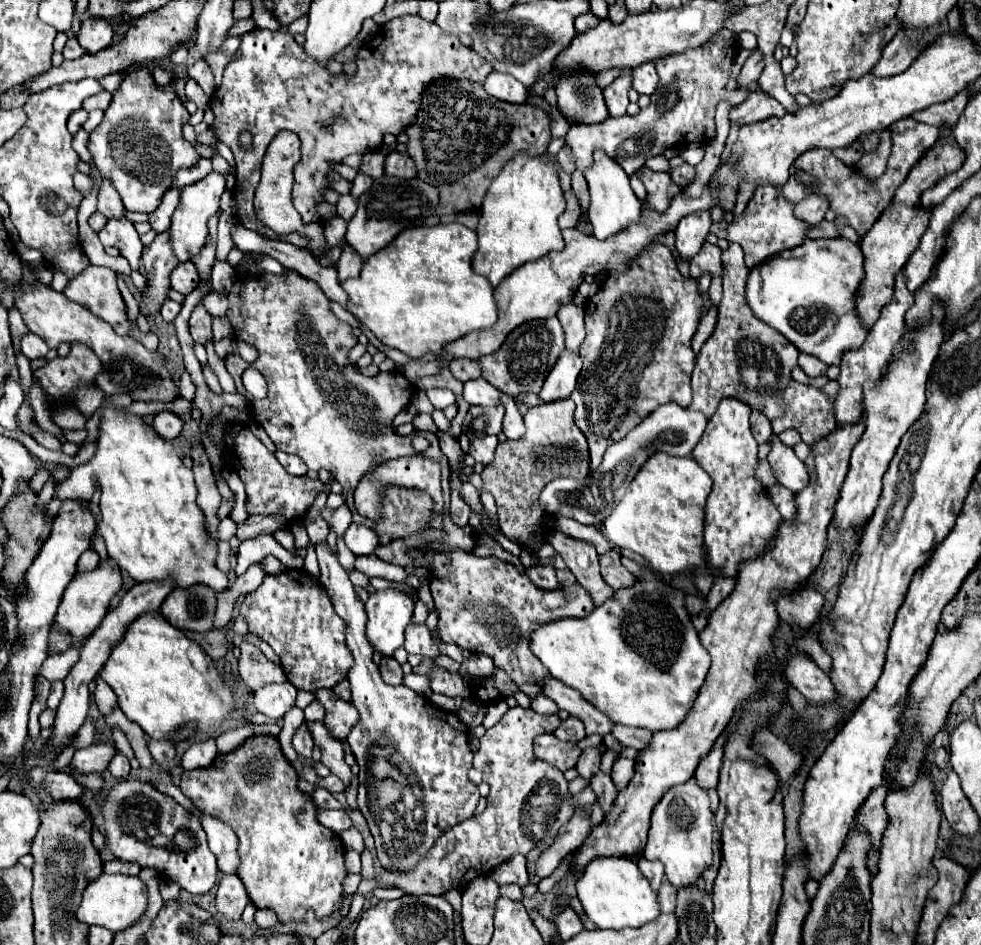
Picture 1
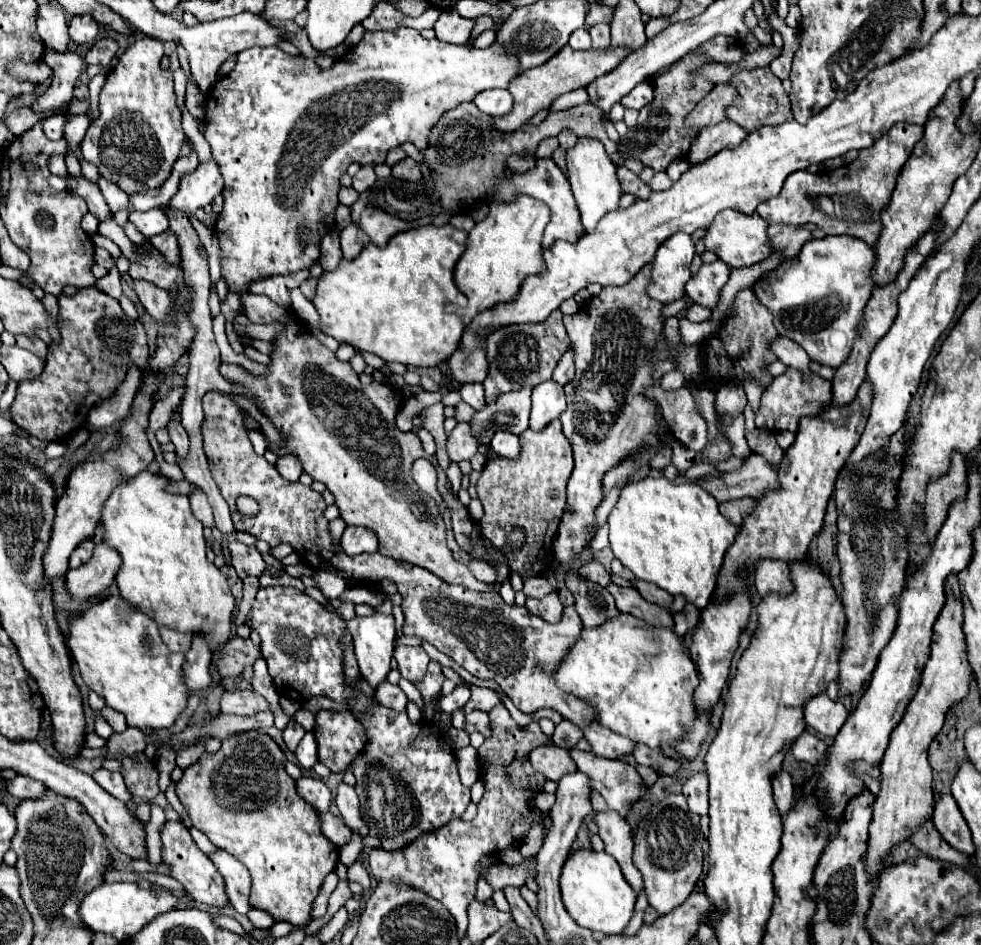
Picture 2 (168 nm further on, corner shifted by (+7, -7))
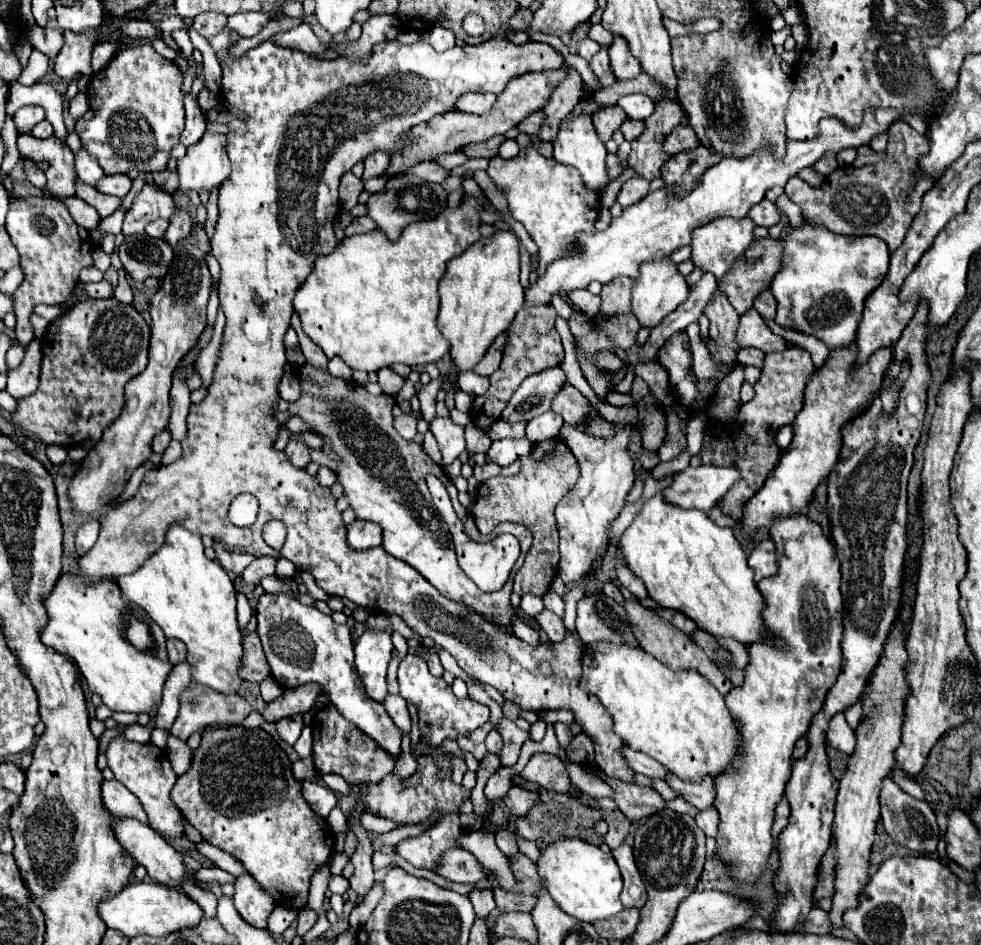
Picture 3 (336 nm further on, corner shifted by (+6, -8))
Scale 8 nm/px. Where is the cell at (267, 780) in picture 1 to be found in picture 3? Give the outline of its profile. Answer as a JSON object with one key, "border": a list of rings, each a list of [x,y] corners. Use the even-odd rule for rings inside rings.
{"border":[[[230,726],[230,728],[222,728],[222,730],[214,730],[214,732],[204,732],[204,734],[202,734],[202,744],[194,750],[192,766],[190,766],[190,770],[188,770],[184,776],[178,778],[178,782],[174,784],[174,788],[172,788],[172,792],[170,792],[170,798],[172,798],[172,802],[178,806],[178,810],[186,816],[186,820],[202,834],[202,838],[204,838],[206,842],[210,842],[212,846],[216,846],[216,848],[232,854],[234,858],[238,858],[238,860],[244,864],[244,868],[248,870],[248,874],[254,876],[254,880],[260,884],[260,888],[262,888],[276,904],[302,910],[302,908],[306,908],[306,902],[308,902],[308,888],[310,888],[310,878],[312,878],[312,874],[314,874],[320,866],[324,866],[324,864],[330,860],[330,856],[334,854],[336,834],[330,830],[330,826],[328,826],[328,822],[326,822],[324,818],[320,818],[320,816],[316,816],[316,814],[312,812],[312,808],[310,808],[310,806],[306,804],[306,800],[302,798],[302,790],[300,790],[300,788],[302,788],[300,782],[294,780],[294,776],[292,776],[290,760],[288,760],[286,752],[278,746],[278,742],[276,742],[270,734],[266,734],[262,728],[252,728],[252,730],[248,730],[248,728],[242,728],[242,726]]]}

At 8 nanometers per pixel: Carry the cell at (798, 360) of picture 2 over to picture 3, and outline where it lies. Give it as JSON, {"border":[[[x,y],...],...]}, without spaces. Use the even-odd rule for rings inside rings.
{"border":[[[754,308],[744,316],[740,316],[740,324],[736,330],[736,344],[740,348],[758,348],[764,354],[784,352],[788,348],[788,342],[782,336],[776,336]]]}

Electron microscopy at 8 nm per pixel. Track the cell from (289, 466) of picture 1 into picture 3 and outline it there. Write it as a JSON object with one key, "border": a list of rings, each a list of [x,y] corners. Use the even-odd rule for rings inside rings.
{"border":[[[290,440],[286,444],[286,450],[284,450],[286,458],[292,462],[292,466],[296,468],[306,468],[306,464],[310,462],[310,448],[304,444],[304,442],[298,442],[298,440]]]}

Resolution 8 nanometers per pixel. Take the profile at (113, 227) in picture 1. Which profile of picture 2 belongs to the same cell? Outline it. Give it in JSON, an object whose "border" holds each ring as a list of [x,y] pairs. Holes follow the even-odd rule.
{"border":[[[67,175],[67,191],[79,195],[81,199],[85,199],[89,211],[97,217],[97,219],[105,219],[109,217],[109,207],[99,191],[99,187],[95,183],[91,183],[89,179],[85,177],[73,177],[73,175]]]}

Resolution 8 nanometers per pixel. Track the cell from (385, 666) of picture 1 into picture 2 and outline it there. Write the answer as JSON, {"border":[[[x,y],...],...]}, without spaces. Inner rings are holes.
{"border":[[[389,681],[379,683],[379,687],[375,689],[375,699],[377,699],[379,705],[389,707],[393,711],[405,711],[405,707],[407,707],[407,697],[401,691],[401,687],[391,685]]]}

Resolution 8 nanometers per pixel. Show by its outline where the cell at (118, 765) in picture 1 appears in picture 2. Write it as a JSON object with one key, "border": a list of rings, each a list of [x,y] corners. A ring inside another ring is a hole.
{"border":[[[99,769],[93,773],[93,779],[109,793],[113,795],[115,799],[123,801],[125,805],[129,805],[133,799],[131,799],[131,793],[127,791],[125,787],[125,781],[123,781],[123,775],[121,773],[111,773],[107,769]]]}

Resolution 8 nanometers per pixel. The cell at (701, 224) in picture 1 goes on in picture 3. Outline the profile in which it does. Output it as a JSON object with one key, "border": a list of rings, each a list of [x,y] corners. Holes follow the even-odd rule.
{"border":[[[670,254],[652,262],[644,262],[640,266],[640,278],[636,278],[636,284],[632,288],[632,312],[642,326],[660,324],[660,320],[668,316],[668,312],[672,312],[676,306],[680,306],[686,298],[688,298],[686,278],[680,274],[678,264],[672,260]]]}

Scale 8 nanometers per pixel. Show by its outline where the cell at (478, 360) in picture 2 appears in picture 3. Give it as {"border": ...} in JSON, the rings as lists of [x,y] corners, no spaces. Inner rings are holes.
{"border":[[[500,334],[492,346],[488,348],[488,352],[482,356],[482,360],[472,368],[472,372],[480,374],[480,376],[490,376],[498,366],[500,366],[500,348],[504,346],[504,334]]]}

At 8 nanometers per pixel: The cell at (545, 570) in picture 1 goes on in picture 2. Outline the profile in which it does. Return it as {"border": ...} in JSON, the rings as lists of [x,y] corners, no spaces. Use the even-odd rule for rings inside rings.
{"border":[[[549,593],[543,599],[527,599],[525,607],[533,613],[539,615],[547,623],[557,623],[563,615],[563,605],[557,597],[557,593]]]}

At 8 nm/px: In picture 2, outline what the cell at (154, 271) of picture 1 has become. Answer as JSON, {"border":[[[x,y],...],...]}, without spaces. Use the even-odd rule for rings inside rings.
{"border":[[[165,231],[165,233],[151,237],[151,243],[159,253],[165,255],[165,259],[169,263],[179,263],[179,243],[177,243],[173,231]]]}

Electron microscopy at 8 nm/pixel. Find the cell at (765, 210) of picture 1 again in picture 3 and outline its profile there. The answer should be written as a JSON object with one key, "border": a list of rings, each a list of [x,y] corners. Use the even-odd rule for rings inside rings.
{"border":[[[718,218],[708,222],[706,226],[696,228],[692,236],[692,262],[704,272],[712,272],[716,278],[722,278],[726,272],[732,270],[734,262],[742,258],[742,254],[754,242],[754,228],[756,224],[750,218],[742,218],[742,220]]]}

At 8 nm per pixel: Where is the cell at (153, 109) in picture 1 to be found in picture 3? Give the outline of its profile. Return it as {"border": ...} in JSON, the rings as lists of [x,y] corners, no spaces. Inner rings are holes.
{"border":[[[148,42],[120,50],[104,70],[92,76],[86,94],[94,118],[78,120],[76,134],[106,174],[166,170],[170,150],[184,130],[180,86],[178,66],[162,58]]]}

